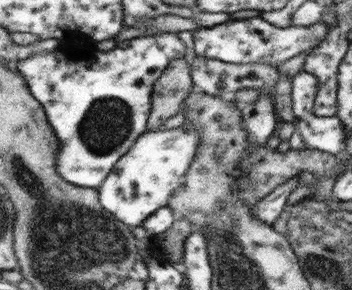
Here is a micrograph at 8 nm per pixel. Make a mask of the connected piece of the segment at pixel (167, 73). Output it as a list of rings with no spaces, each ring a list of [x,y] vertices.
[[[184,58],[174,61],[157,79],[152,92],[152,109],[147,122],[147,130],[157,130],[167,119],[182,111],[182,104],[194,88],[190,65]]]

